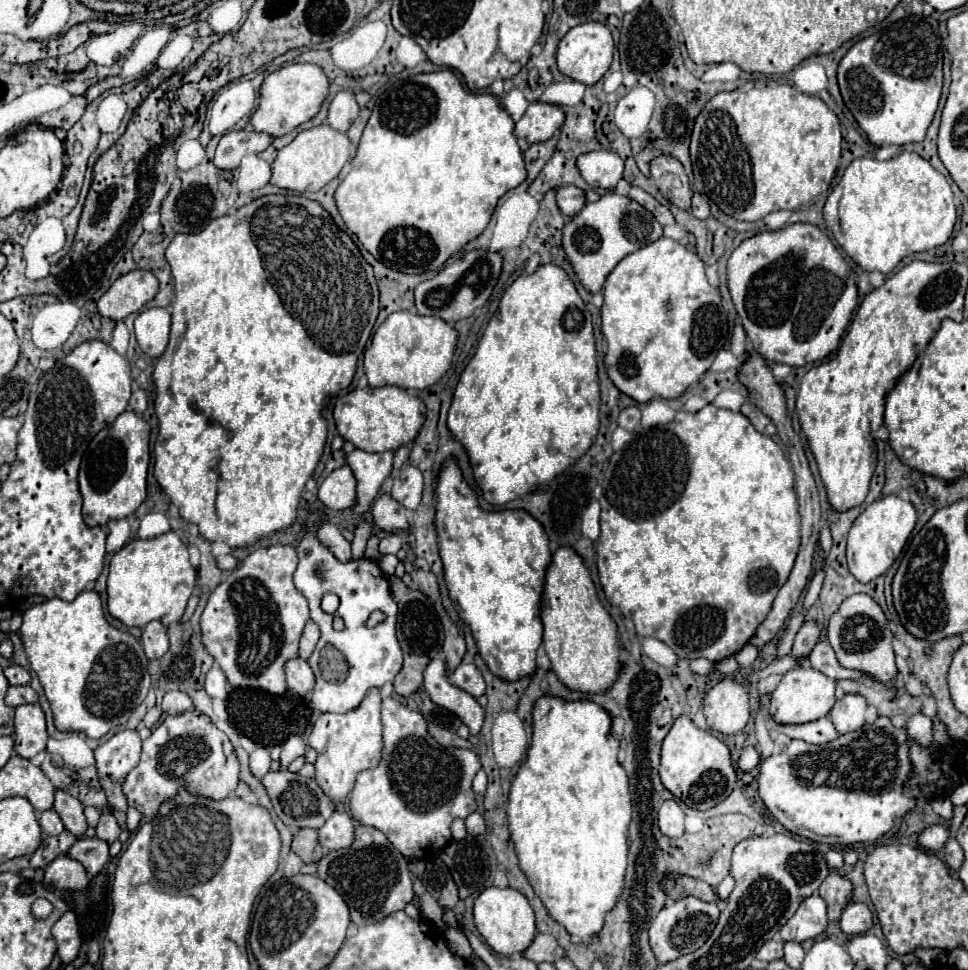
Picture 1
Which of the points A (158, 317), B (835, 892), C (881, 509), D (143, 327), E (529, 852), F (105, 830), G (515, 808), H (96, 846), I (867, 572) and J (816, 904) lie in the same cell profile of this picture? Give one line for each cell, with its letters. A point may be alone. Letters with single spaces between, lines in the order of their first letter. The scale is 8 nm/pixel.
A D
B
C I
E G
F
H
J

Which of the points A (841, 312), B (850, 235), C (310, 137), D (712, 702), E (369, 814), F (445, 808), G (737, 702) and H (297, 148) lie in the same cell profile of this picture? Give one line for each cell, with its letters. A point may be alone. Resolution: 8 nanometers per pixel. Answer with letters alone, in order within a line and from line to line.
A
B
C H
D G
E F

